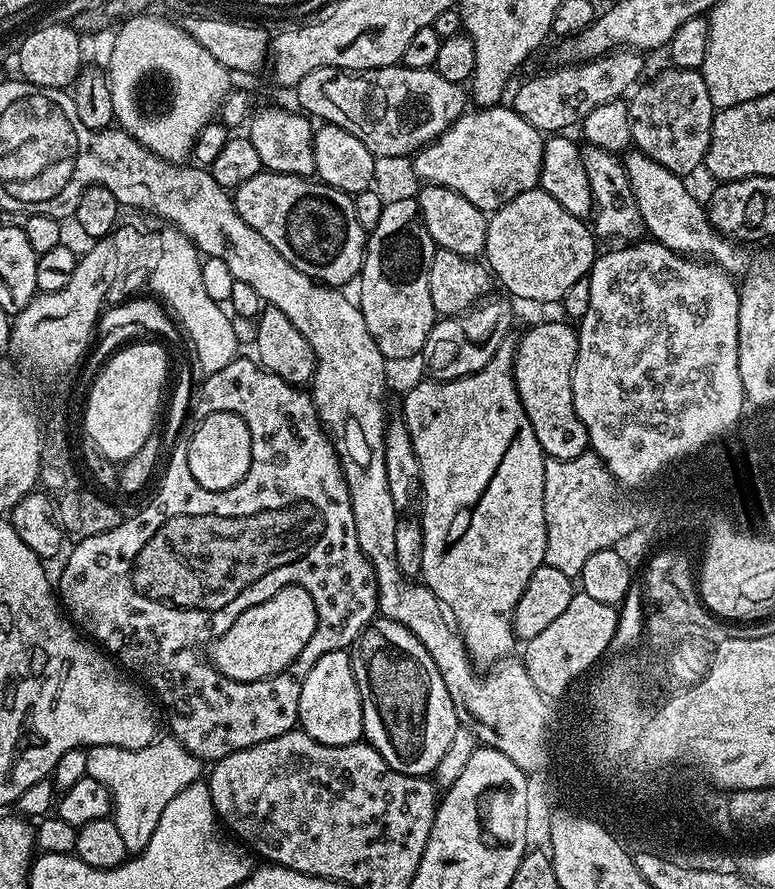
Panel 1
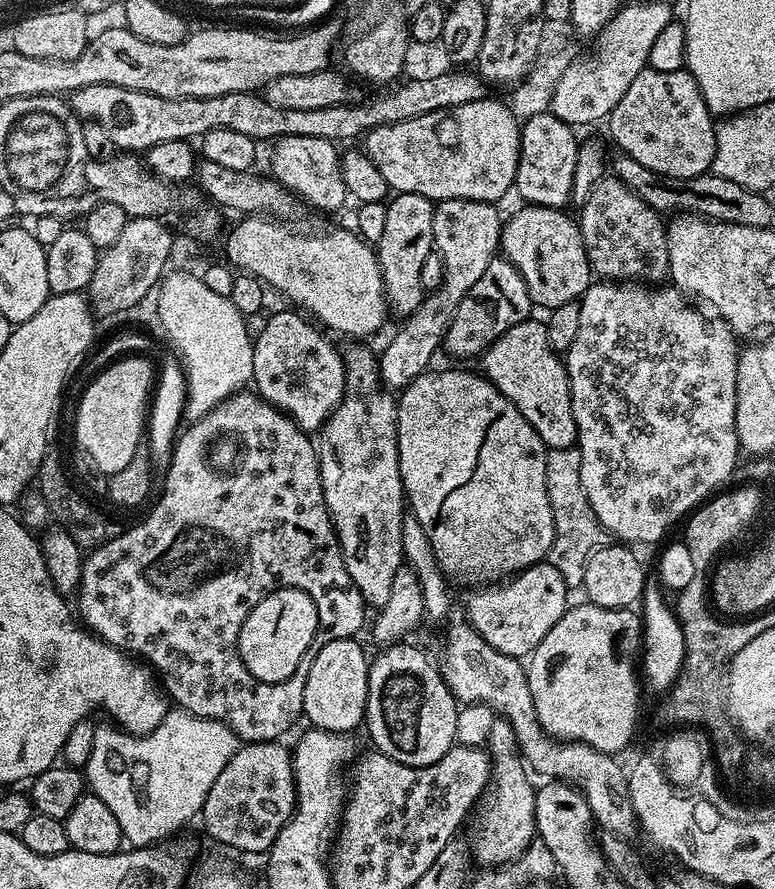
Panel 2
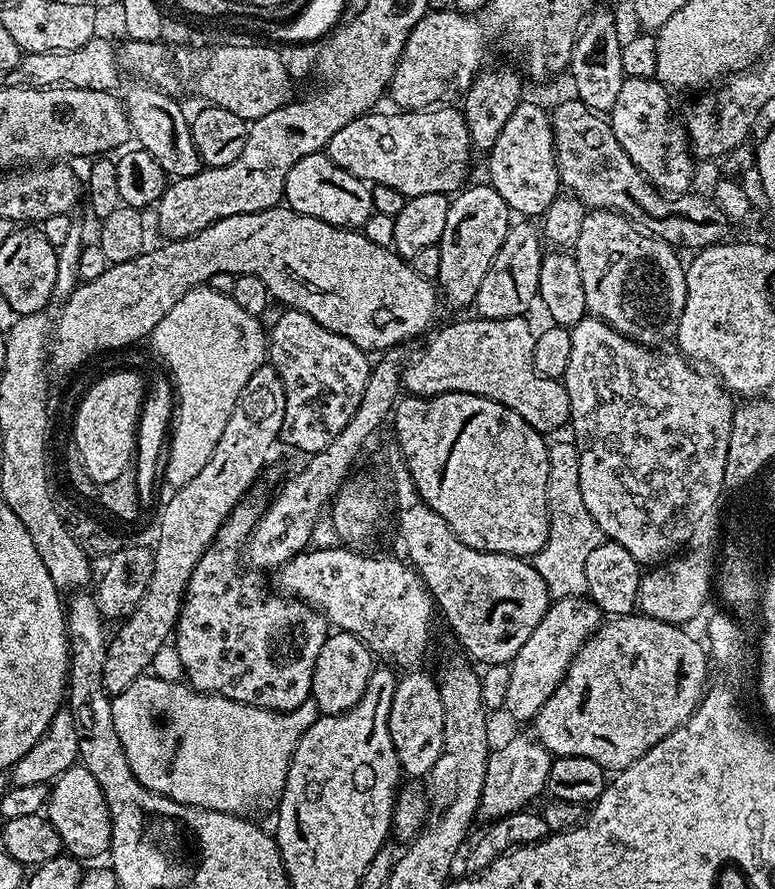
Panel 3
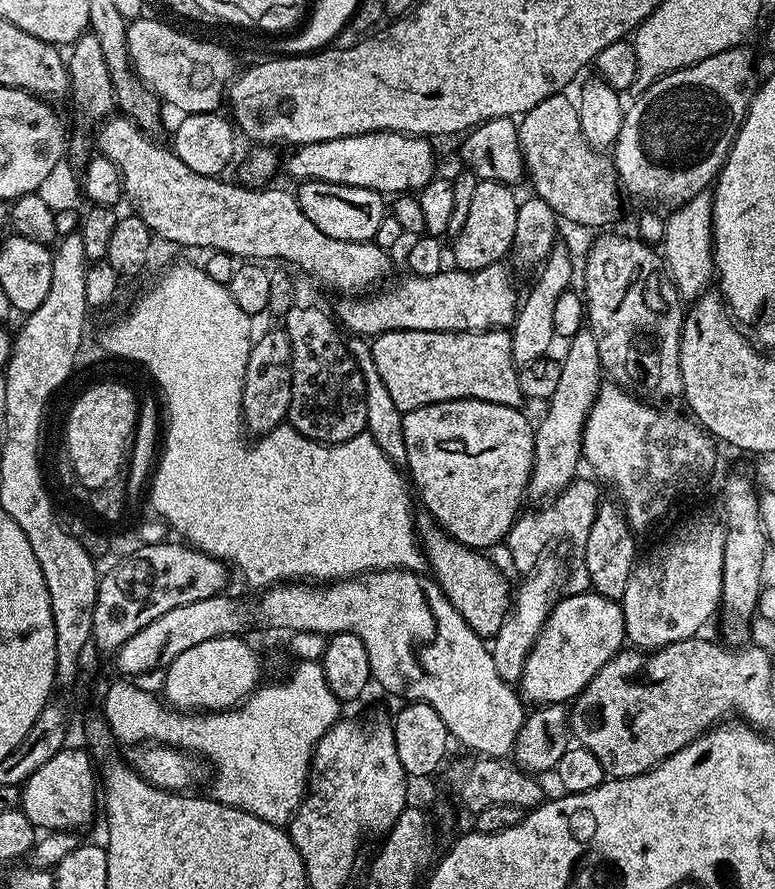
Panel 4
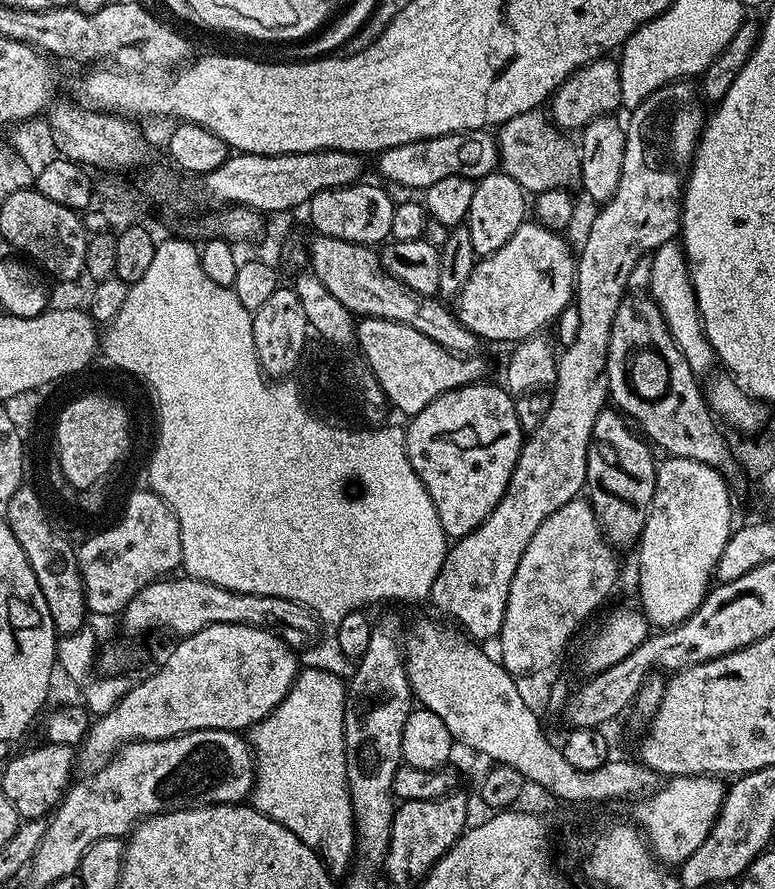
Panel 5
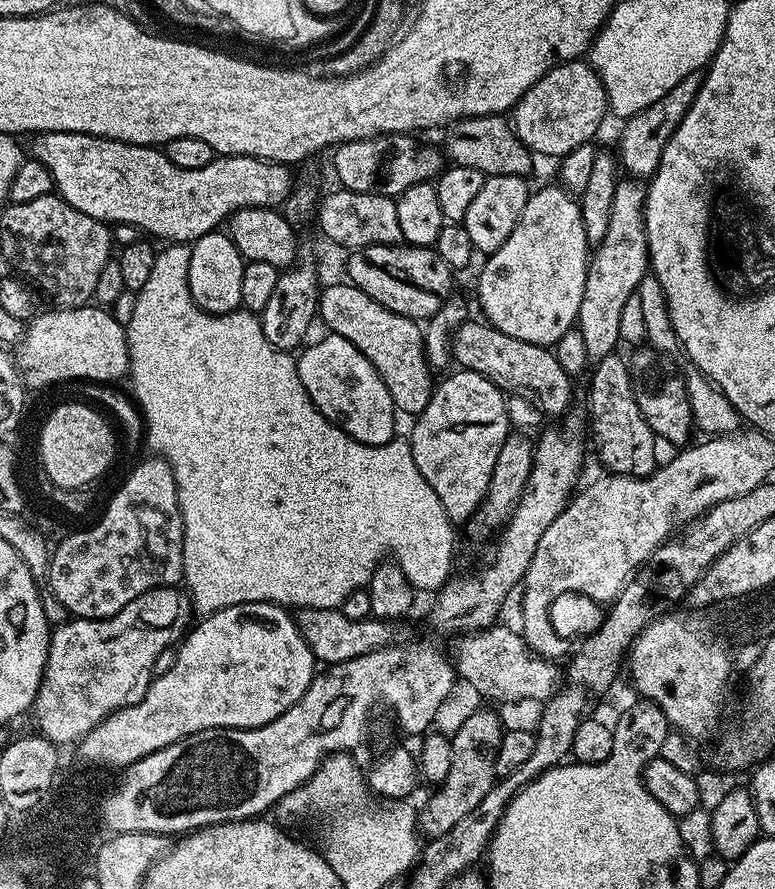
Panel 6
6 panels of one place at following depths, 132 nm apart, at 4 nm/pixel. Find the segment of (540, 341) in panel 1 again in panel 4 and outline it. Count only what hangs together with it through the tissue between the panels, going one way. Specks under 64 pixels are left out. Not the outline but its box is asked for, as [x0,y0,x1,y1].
[371,328,525,412]

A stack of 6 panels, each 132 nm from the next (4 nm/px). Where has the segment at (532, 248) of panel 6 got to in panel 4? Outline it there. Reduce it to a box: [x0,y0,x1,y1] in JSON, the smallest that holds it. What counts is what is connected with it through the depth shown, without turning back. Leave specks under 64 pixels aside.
[335,262,518,338]

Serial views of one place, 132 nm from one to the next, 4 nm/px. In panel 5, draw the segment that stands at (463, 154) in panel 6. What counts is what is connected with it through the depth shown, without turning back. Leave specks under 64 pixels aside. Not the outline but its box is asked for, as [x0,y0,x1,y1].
[496,111,580,194]

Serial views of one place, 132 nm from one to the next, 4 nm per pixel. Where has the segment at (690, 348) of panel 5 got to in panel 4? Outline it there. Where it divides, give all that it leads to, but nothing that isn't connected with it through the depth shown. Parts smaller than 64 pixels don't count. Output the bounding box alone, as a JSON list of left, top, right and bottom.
[662,191,714,302]

